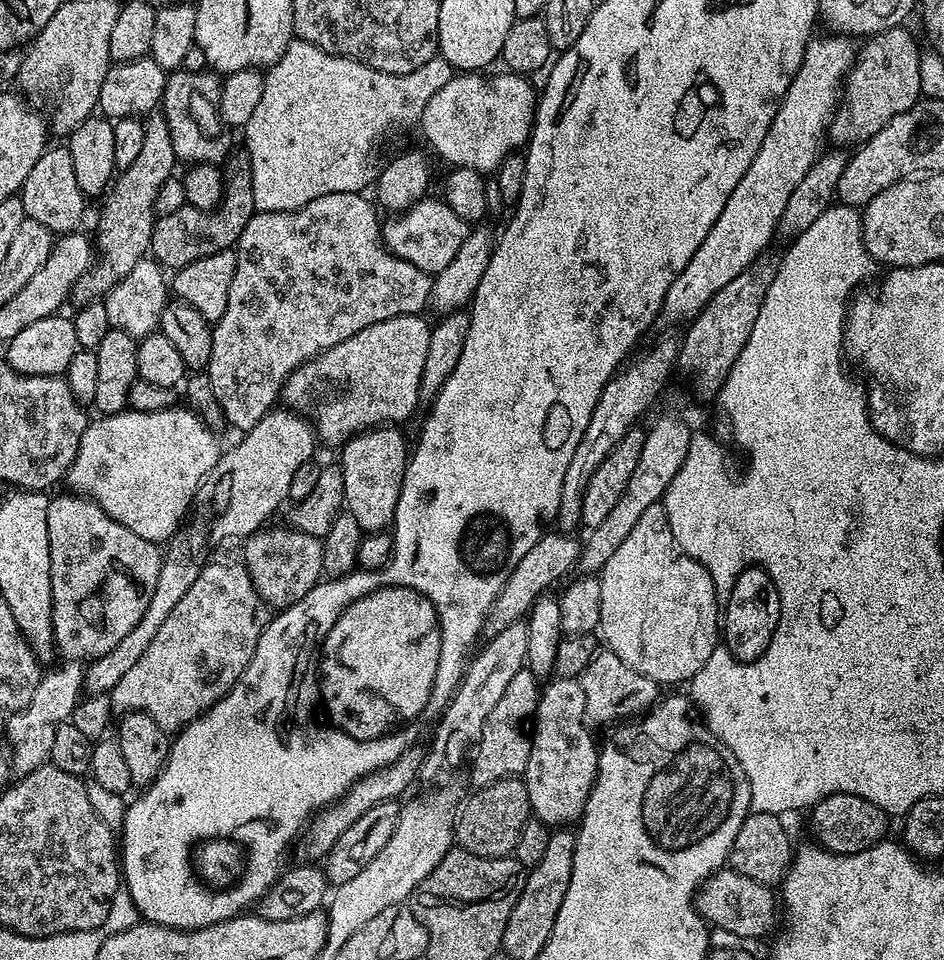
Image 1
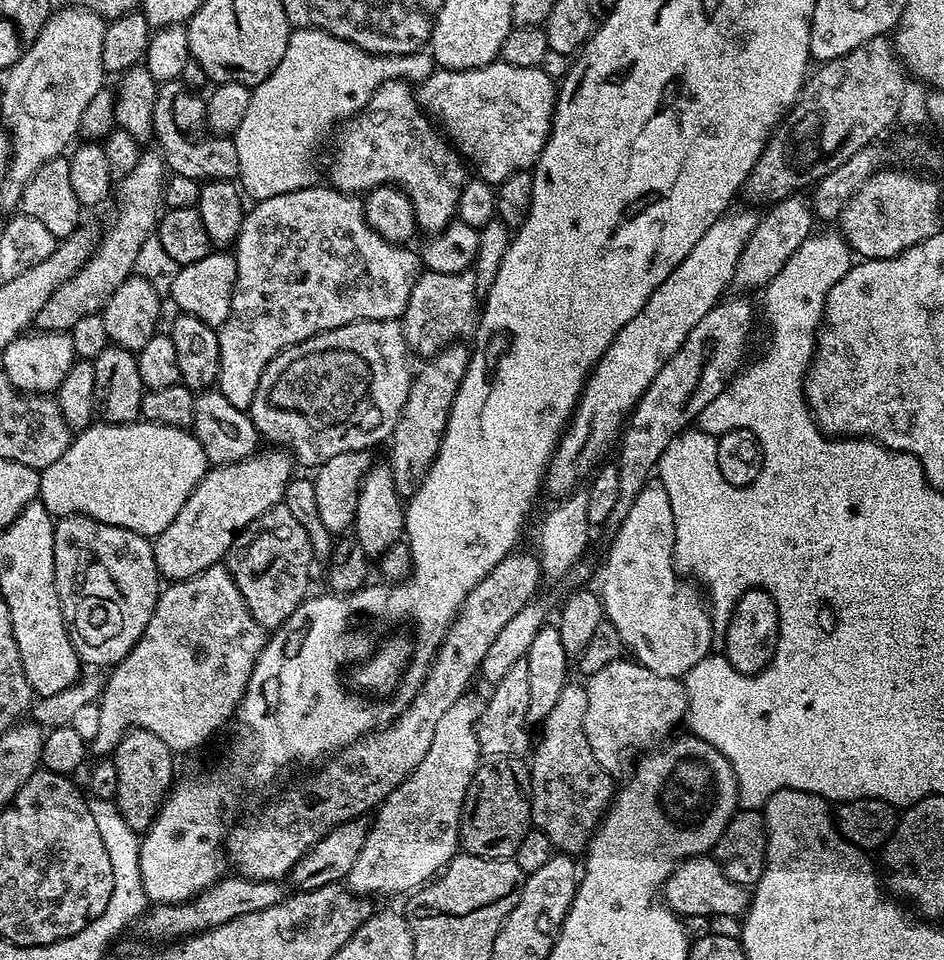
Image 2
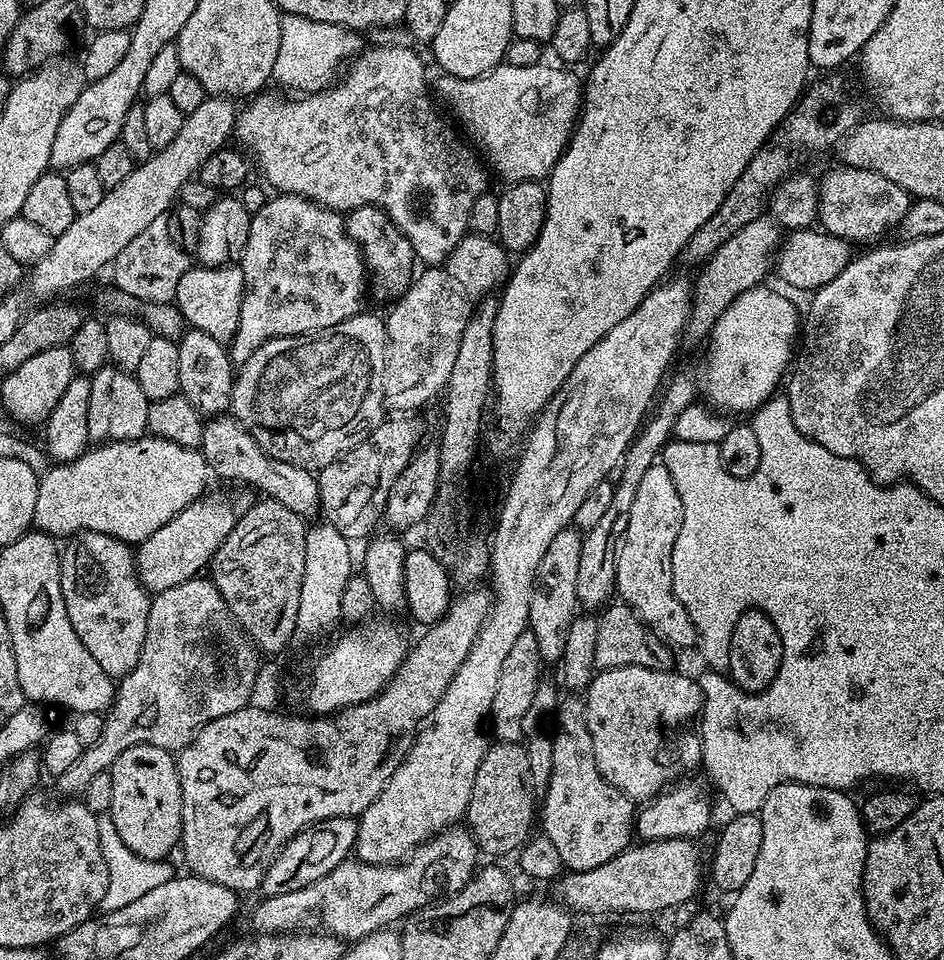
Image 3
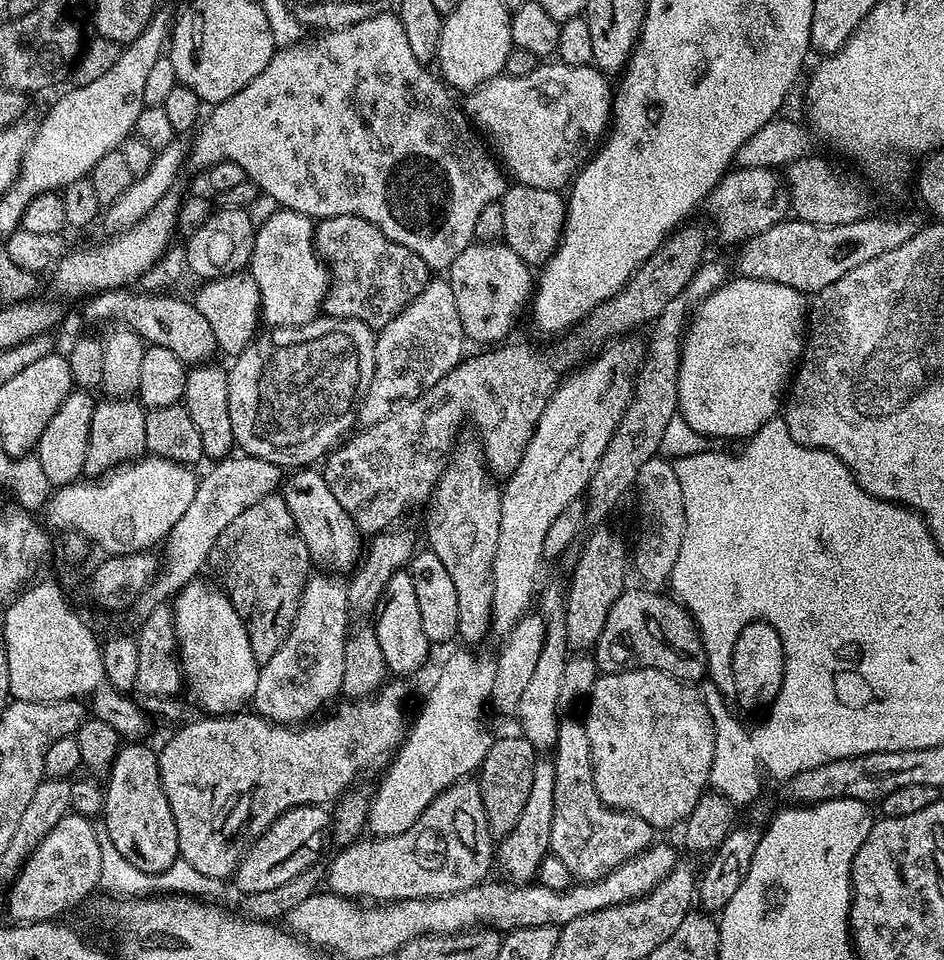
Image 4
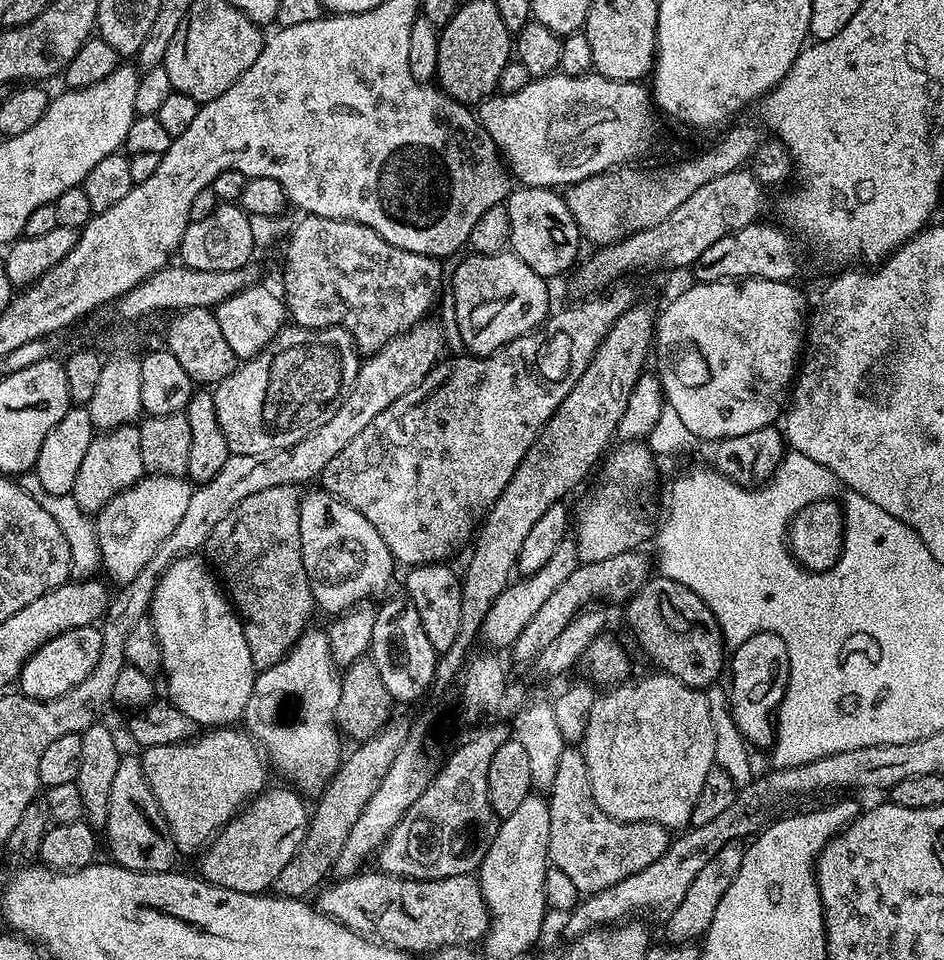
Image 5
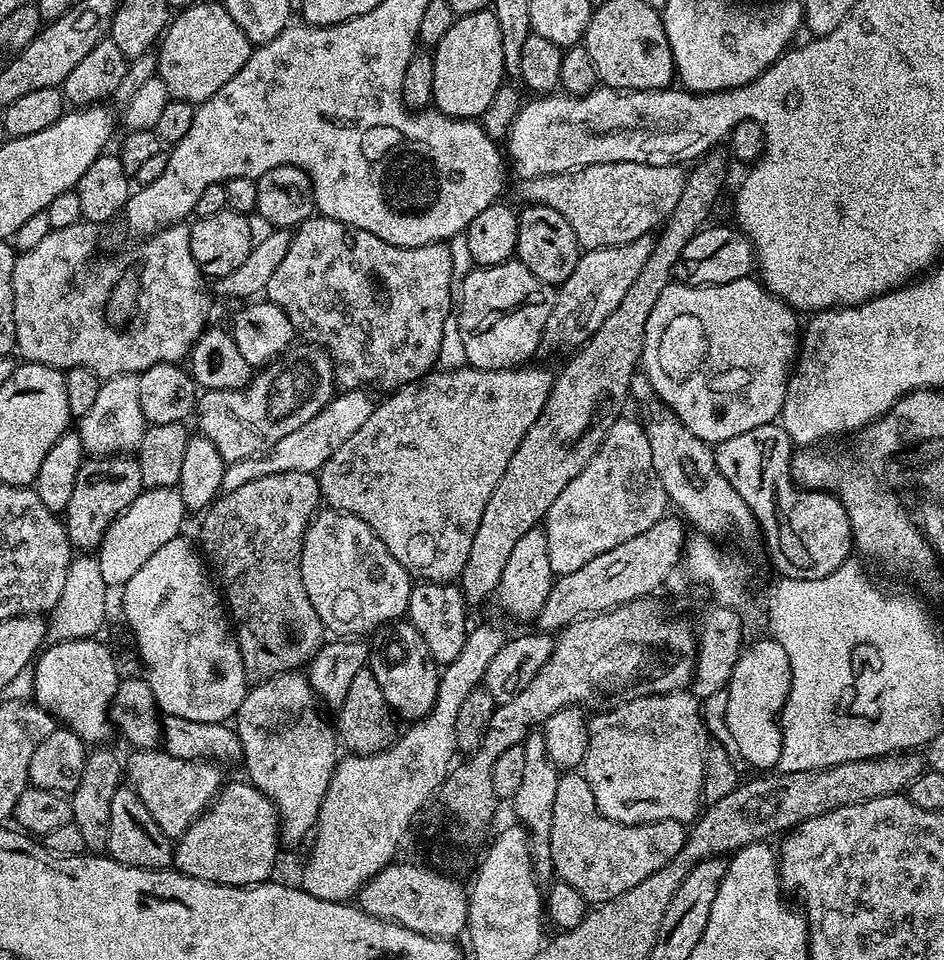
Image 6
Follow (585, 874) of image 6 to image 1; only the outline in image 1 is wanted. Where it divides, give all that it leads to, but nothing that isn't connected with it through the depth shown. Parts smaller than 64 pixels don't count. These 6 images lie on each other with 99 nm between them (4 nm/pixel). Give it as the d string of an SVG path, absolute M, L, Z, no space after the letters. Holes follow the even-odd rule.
M556 676L549 679L541 687L540 701L536 703L536 715L530 721L530 758L526 762L526 770L522 779L526 786L526 794L530 798L532 816L555 830L572 826L579 821L584 812L586 802L590 798L590 790L596 781L598 770L598 744L592 741L589 725L586 723L586 694L582 690L579 679L571 680Z

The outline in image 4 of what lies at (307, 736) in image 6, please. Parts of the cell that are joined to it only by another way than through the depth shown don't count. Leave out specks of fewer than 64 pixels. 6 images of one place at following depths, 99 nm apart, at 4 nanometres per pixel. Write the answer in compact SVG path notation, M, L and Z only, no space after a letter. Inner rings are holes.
M340 574L309 575L286 642L260 669L251 703L257 716L265 716L276 724L300 726L311 721L327 700L335 701L341 695L342 654L350 631L348 620L347 579Z

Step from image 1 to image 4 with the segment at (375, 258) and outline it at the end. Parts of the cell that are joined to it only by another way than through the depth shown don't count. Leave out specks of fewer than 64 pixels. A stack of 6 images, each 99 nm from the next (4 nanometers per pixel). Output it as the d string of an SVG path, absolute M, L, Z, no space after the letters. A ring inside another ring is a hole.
M277 207L264 221L259 221L254 250L250 261L250 271L254 282L258 282L260 295L260 318L265 325L272 328L289 328L302 326L321 315L324 293L328 291L330 273L327 264L320 259L316 251L316 224L311 216L303 216L289 208Z

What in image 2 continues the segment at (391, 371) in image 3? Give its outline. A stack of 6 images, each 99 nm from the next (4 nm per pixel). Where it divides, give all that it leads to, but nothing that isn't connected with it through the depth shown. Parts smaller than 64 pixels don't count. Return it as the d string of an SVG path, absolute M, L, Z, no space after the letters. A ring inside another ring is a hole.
M425 271L417 278L410 293L409 304L402 317L404 337L409 349L420 358L433 356L441 352L457 339L456 336L468 324L478 308L476 295L476 273L466 272L430 272Z

